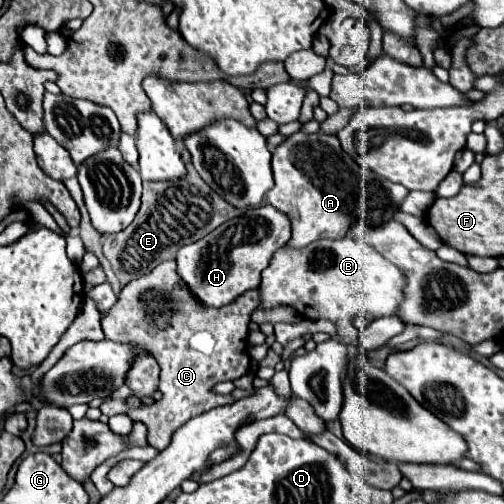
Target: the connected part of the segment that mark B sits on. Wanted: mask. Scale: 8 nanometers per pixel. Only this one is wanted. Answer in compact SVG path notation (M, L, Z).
M349 237L319 239L319 241L309 243L307 247L301 247L301 249L285 245L275 251L267 269L263 271L263 279L259 285L259 299L261 299L259 307L261 309L275 309L275 307L287 305L287 307L293 307L297 311L297 315L301 315L303 319L305 317L311 321L329 319L335 323L337 339L341 339L341 343L359 347L359 331L355 329L351 319L361 315L371 323L377 317L393 315L395 307L399 307L399 303L403 299L403 285L405 285L405 279L403 279L399 267L395 267L393 263L383 259L383 255L373 251L373 247L367 247L365 243L349 239Z

